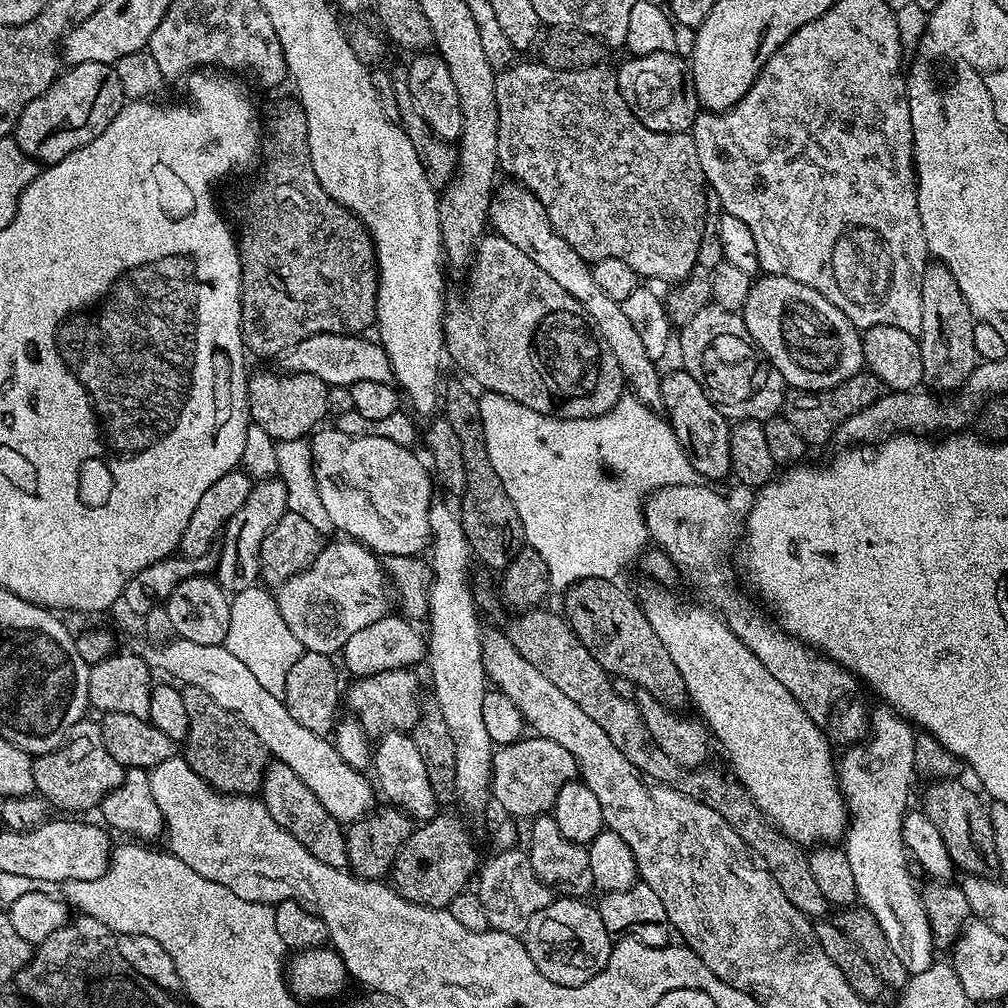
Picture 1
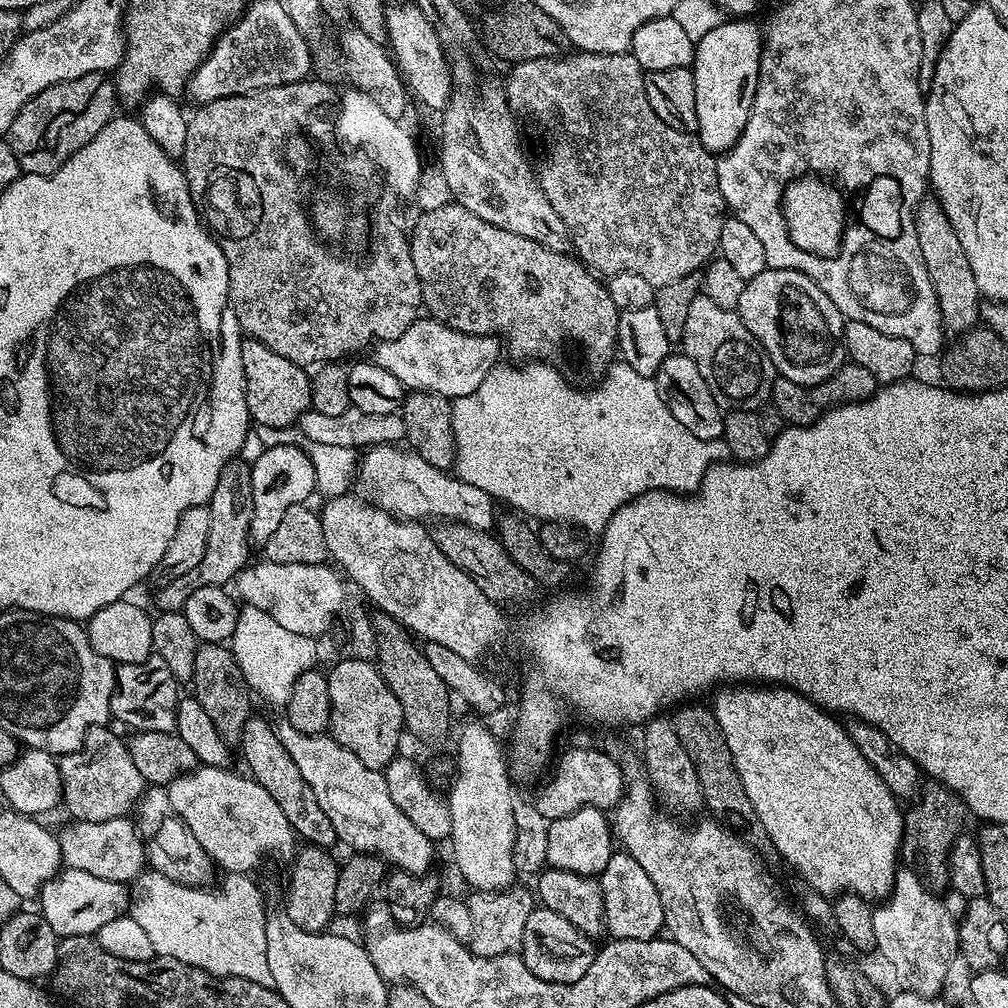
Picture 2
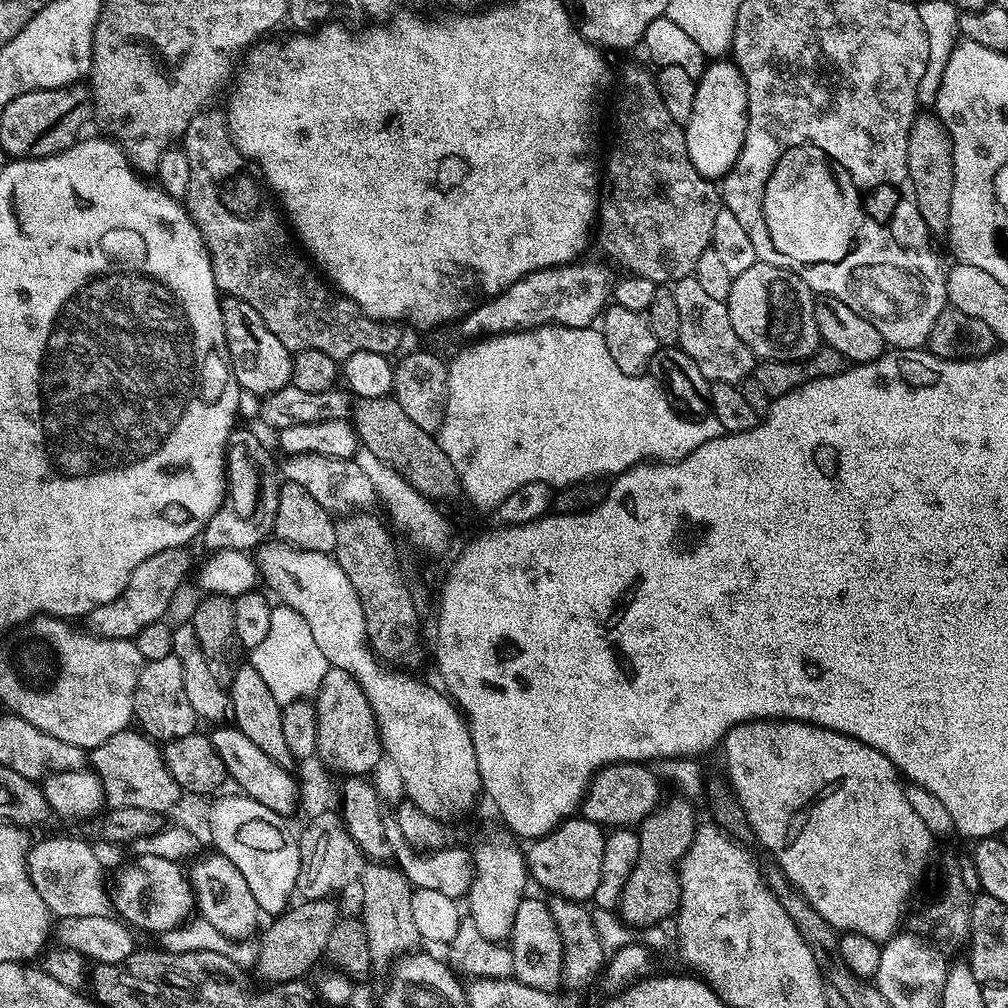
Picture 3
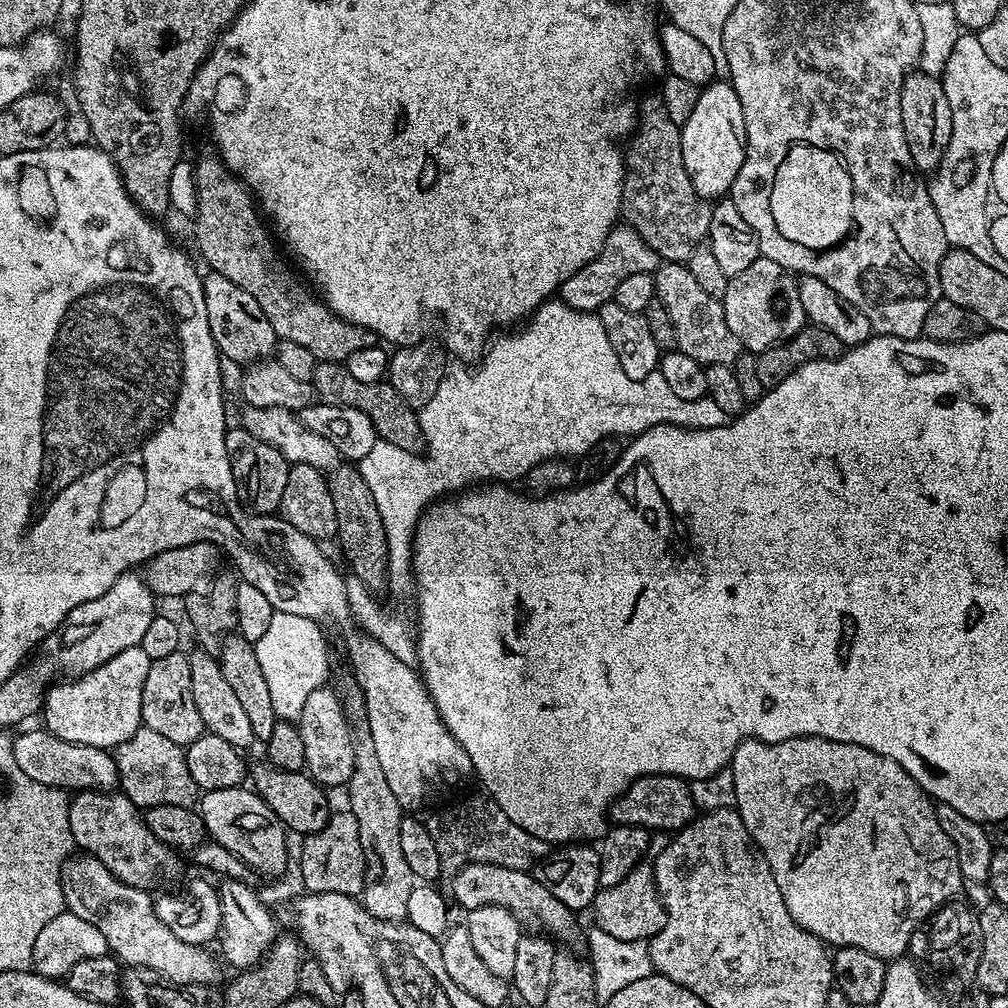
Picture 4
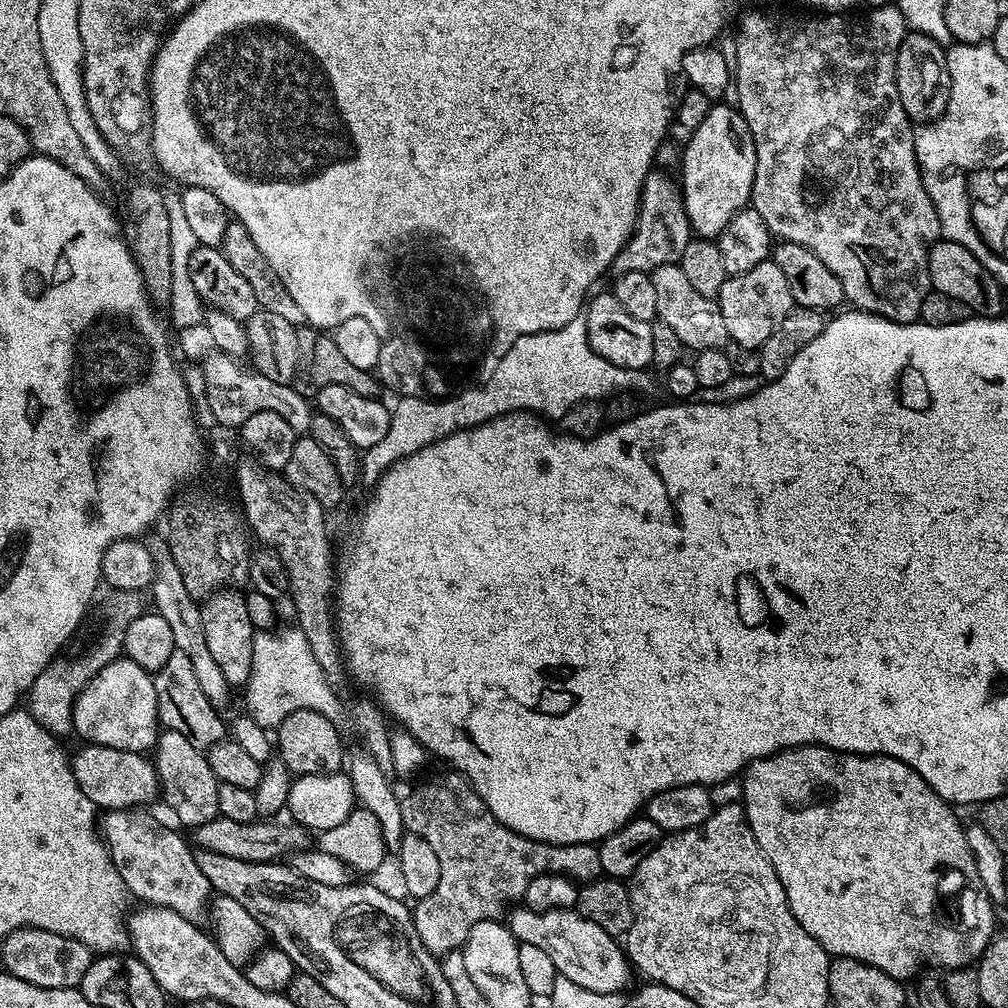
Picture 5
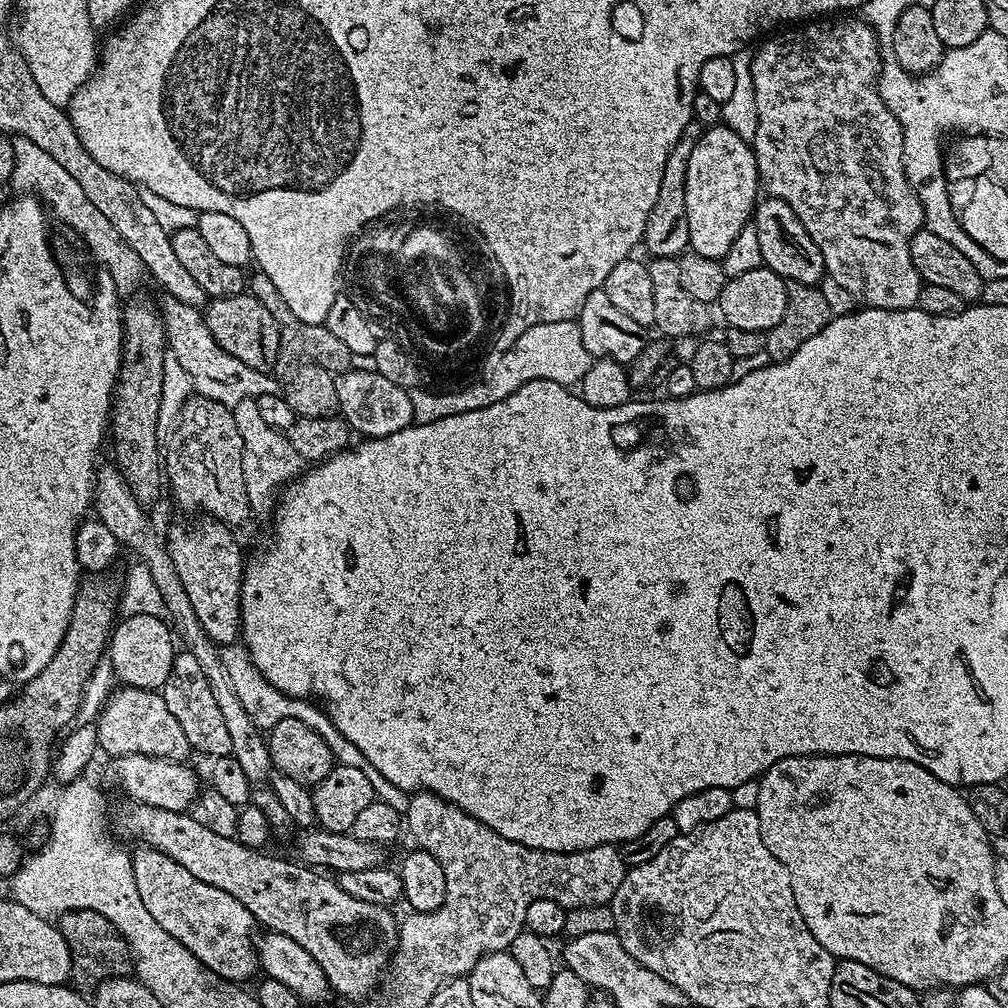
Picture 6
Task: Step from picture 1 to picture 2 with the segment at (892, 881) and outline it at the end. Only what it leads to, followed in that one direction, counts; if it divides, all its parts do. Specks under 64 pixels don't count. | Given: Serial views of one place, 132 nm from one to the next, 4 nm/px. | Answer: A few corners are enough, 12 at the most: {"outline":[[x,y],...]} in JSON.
{"outline":[[913,869],[873,907],[899,987],[940,996],[958,920]]}

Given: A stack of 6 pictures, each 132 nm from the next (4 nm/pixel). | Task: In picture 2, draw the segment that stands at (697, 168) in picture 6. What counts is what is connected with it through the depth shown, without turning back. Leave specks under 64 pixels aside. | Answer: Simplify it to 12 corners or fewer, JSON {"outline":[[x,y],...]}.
{"outline":[[728,18],[695,41],[696,132],[736,145],[760,73],[762,28]]}

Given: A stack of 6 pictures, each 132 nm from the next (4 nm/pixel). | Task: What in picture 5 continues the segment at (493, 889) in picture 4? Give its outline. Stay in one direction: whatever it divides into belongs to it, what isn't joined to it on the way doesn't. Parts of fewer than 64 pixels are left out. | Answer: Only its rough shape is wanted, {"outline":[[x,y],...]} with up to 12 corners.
{"outline":[[570,908],[507,913],[520,944],[598,994],[634,972],[617,937]]}

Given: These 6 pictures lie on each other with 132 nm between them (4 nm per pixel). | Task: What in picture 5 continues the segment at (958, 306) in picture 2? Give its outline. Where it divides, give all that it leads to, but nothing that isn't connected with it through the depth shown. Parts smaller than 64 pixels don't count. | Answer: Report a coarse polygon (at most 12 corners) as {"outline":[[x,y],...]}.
{"outline":[[909,31],[896,52],[896,85],[913,125],[950,102],[945,45]]}

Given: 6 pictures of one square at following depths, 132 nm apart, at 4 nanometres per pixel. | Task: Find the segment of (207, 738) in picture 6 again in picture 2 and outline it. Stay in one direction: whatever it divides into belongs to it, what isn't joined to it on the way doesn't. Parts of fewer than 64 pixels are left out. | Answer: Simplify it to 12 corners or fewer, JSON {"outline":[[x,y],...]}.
{"outline":[[155,654],[116,668],[111,715],[175,732],[181,685]]}

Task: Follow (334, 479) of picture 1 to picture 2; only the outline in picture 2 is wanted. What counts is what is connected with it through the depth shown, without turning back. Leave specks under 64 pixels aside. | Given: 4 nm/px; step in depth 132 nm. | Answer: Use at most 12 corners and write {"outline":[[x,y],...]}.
{"outline":[[378,444],[358,480],[404,522],[440,520],[492,532],[497,501]]}

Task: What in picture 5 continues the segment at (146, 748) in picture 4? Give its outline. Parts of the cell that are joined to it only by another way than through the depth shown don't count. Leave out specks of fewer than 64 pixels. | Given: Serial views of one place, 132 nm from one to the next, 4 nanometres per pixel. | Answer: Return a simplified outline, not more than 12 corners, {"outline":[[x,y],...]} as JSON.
{"outline":[[167,730],[154,763],[162,800],[189,829],[221,815],[207,755]]}

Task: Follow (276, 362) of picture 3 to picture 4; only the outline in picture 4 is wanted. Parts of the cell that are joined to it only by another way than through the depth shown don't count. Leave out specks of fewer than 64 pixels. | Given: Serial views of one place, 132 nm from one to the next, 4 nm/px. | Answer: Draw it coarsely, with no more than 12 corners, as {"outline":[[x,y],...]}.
{"outline":[[213,271],[203,277],[210,334],[239,366],[277,351],[258,301]]}

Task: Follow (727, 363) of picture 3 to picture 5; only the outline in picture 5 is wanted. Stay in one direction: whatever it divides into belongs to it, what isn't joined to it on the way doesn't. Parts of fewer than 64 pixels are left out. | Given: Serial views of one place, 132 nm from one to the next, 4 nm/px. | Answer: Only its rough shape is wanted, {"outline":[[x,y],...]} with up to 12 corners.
{"outline":[[679,264],[650,275],[658,320],[685,349],[729,343],[719,303]]}

